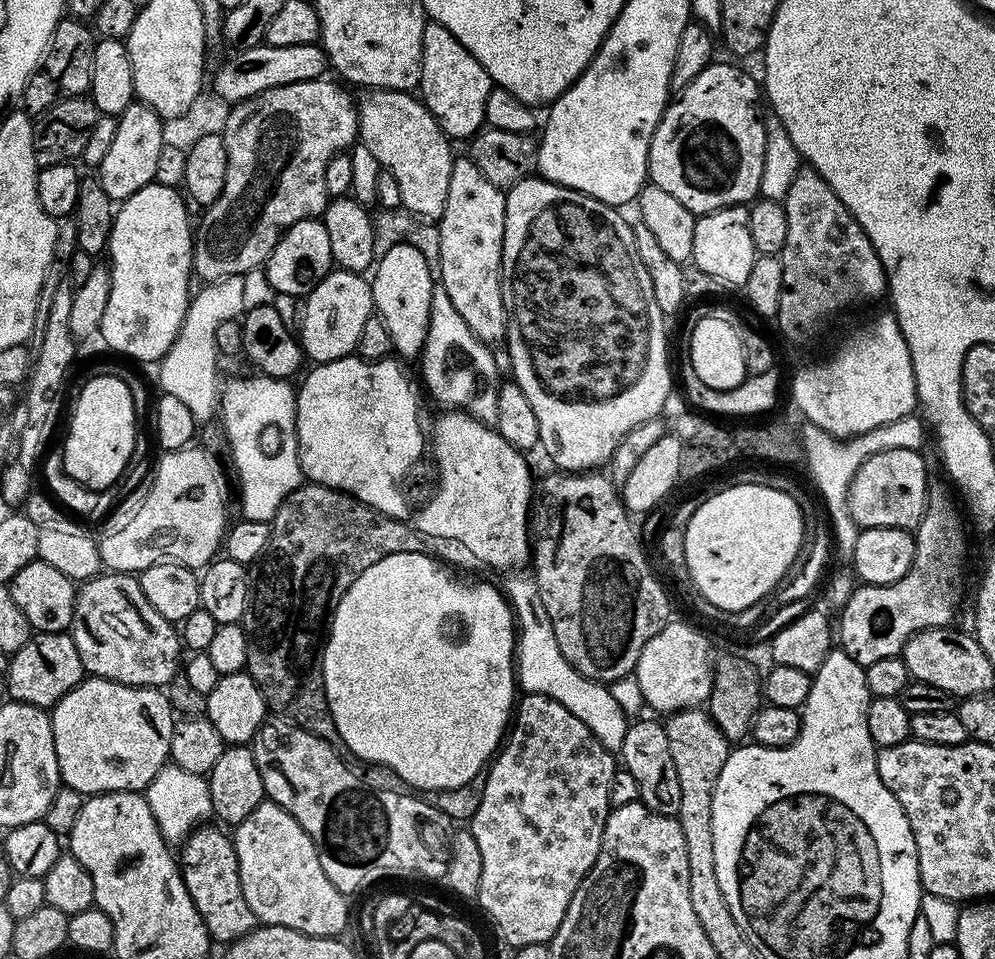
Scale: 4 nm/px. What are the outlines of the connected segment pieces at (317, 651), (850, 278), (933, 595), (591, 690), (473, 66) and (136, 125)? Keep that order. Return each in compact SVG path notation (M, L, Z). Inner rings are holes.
M311 482L301 483L299 488L292 491L282 502L282 506L278 506L278 510L273 514L270 523L272 533L268 539L266 550L256 559L256 563L251 565L250 568L252 581L248 586L248 608L244 611L244 619L242 621L244 633L248 635L248 662L246 671L252 677L252 681L258 686L267 711L273 717L285 720L286 723L293 724L296 728L306 730L318 738L322 738L331 748L340 750L344 748L342 734L338 734L338 726L332 717L332 711L328 705L326 690L324 689L324 646L328 642L328 634L332 626L334 614L338 610L338 602L342 602L346 590L350 590L352 583L365 570L370 570L370 566L374 566L374 562L382 562L382 558L386 558L390 554L419 552L425 547L426 540L425 537L416 531L411 523L390 518L386 514L382 514L378 510L366 506L362 501L354 498L348 492L340 492L336 488L331 488L325 484L313 484Z
M801 166L794 174L786 190L783 201L786 210L786 246L782 246L779 257L782 262L782 298L778 321L780 328L790 339L804 340L816 336L824 328L831 316L852 308L855 304L872 304L875 300L885 299L888 292L888 274L862 226L846 210L842 198L830 190L826 178L814 169Z
M933 479L928 485L928 501L920 524L914 529L916 549L914 562L898 582L889 584L861 583L853 587L850 598L844 607L839 609L838 644L854 662L865 666L879 662L882 658L900 656L906 642L914 635L927 628L946 628L953 623L956 611L964 600L964 591L968 588L968 532L964 529L964 516L961 505L954 495L953 489L943 479Z
M512 574L506 587L506 599L518 621L518 684L524 687L525 693L537 692L543 696L554 698L554 702L562 702L574 718L578 718L602 742L602 746L618 750L626 738L626 730L630 717L614 702L614 694L610 694L608 685L598 680L586 678L566 658L562 658L562 650L558 650L558 638L554 638L554 626L550 626L550 614L546 614L546 606L542 606L542 598L538 594L538 586L531 575Z
M435 22L425 23L422 30L422 74L418 89L419 99L432 111L440 128L453 141L467 141L485 127L486 97L493 88L490 74L466 50L446 26Z
M139 102L131 104L117 119L114 142L110 146L110 151L106 153L106 158L102 158L98 169L102 190L106 190L106 194L110 194L113 202L123 202L130 199L135 192L142 190L157 179L156 171L160 168L160 155L164 152L164 128L166 128L166 124L160 119L160 115L154 110L150 110L150 106Z

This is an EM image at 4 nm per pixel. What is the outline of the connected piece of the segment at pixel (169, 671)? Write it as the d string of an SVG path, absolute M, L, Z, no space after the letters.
M105 571L79 585L70 635L74 646L78 646L78 658L82 658L85 673L98 680L109 680L135 688L163 689L182 668L182 641L177 625L162 618L162 614L150 606L146 594L142 594L139 579L127 572Z

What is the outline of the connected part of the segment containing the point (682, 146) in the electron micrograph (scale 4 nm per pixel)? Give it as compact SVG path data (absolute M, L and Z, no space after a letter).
M713 62L690 86L679 89L677 96L665 107L652 135L648 151L651 183L674 194L686 210L697 214L755 201L768 133L756 105L762 100L757 77L732 64Z

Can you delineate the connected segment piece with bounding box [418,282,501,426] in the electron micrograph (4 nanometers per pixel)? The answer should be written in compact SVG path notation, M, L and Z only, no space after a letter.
M439 282L433 283L430 298L430 326L426 330L424 349L420 351L418 364L424 367L424 384L428 392L444 404L445 409L468 412L475 420L484 424L495 425L498 414L498 390L501 381L496 380L496 360L492 357L493 349L481 342L466 326L462 314L454 310L450 294Z

